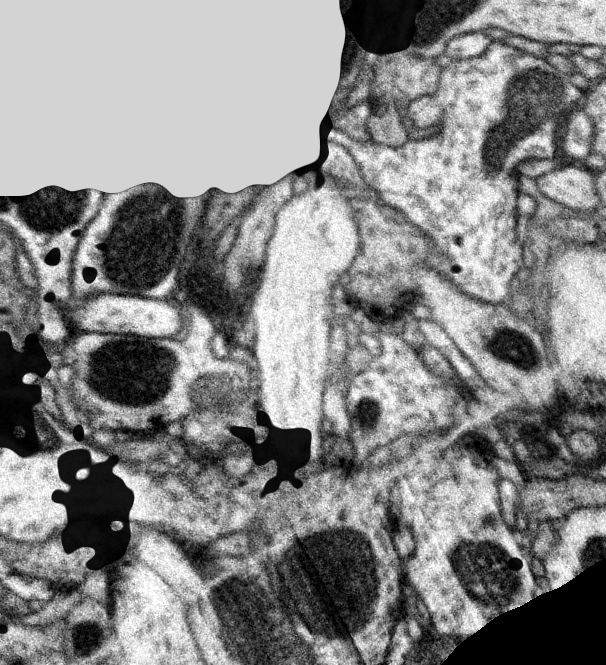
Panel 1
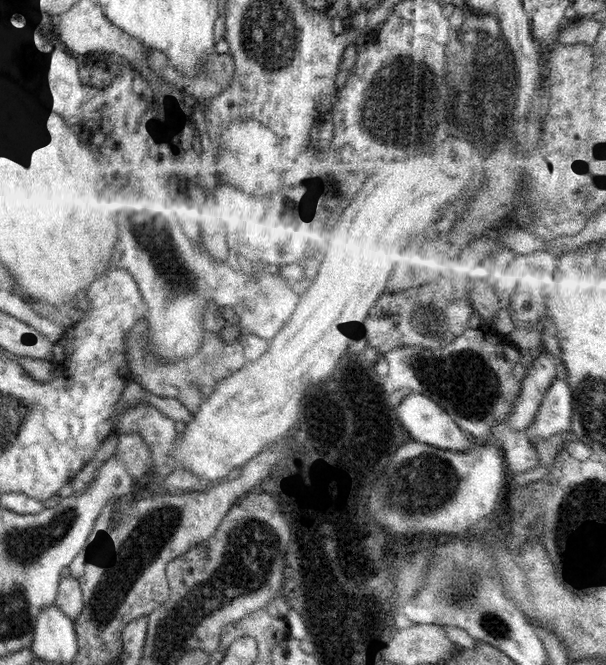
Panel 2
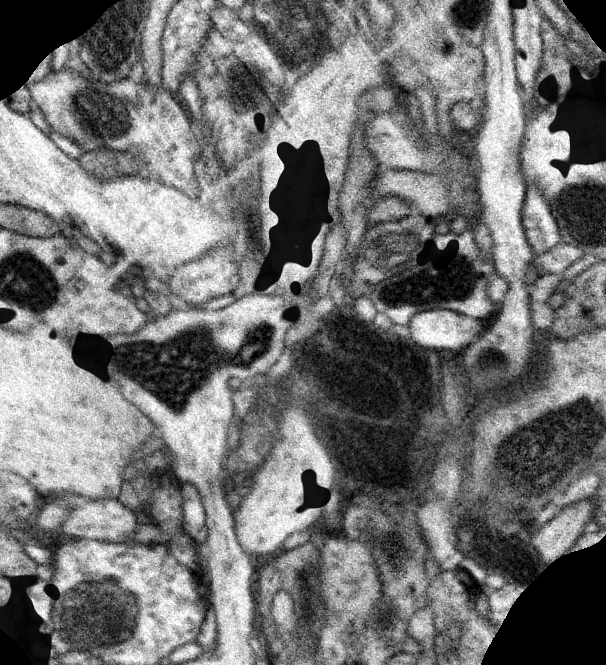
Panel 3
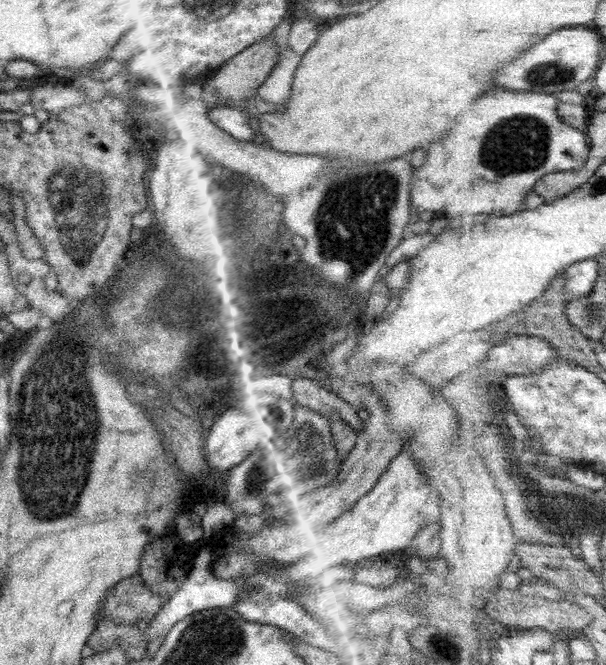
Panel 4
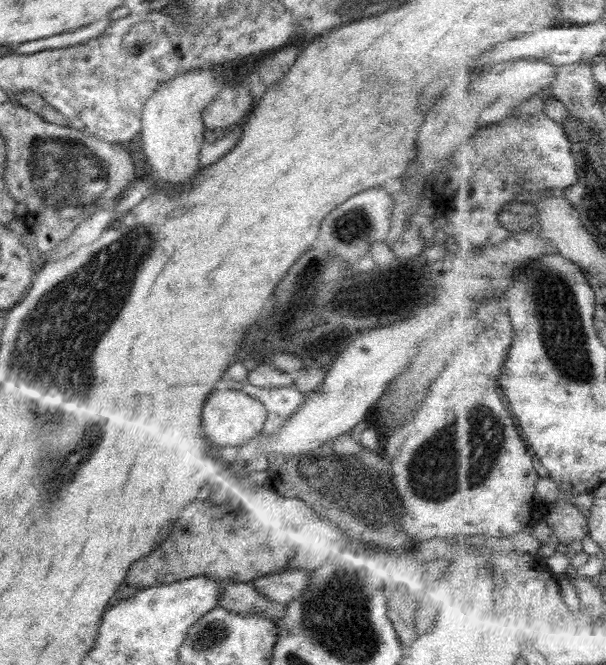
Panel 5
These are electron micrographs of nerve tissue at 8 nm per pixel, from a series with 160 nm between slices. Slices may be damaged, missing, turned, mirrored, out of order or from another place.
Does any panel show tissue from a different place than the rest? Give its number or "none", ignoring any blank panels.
none

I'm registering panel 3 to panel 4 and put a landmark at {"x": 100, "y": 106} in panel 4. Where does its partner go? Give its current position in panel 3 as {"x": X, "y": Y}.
{"x": 252, "y": 640}

